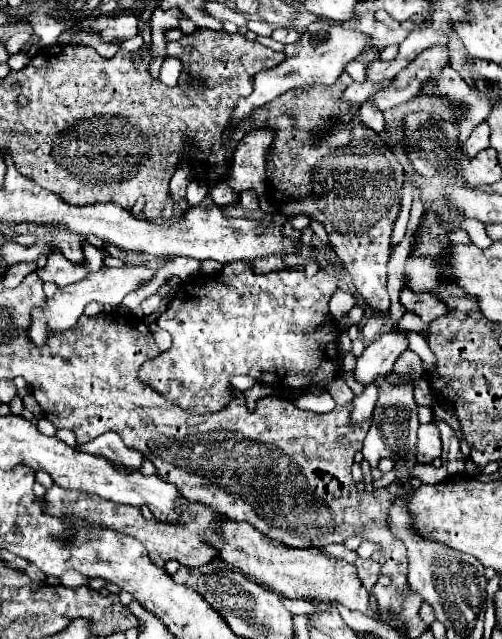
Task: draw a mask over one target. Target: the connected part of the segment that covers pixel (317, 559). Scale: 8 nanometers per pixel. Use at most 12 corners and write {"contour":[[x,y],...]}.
{"contour":[[253,525],[207,531],[219,557],[287,599],[325,599],[381,623],[357,567]]}

